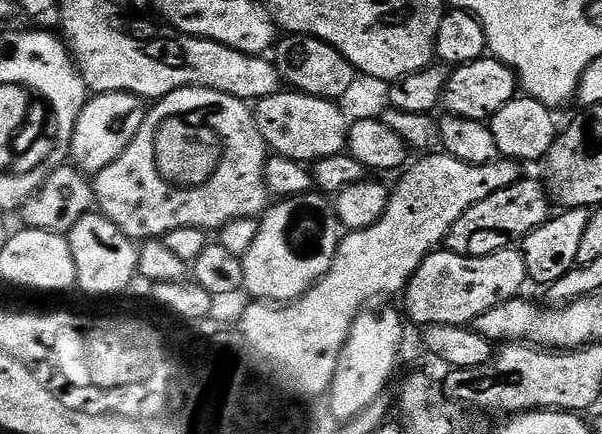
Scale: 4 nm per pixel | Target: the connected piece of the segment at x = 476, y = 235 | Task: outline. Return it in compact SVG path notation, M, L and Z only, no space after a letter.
M522 177L515 184L487 196L487 200L479 200L479 204L467 208L467 212L451 224L443 243L444 249L459 256L478 258L516 247L525 241L528 234L535 232L535 228L549 221L549 202L551 194L544 181Z

